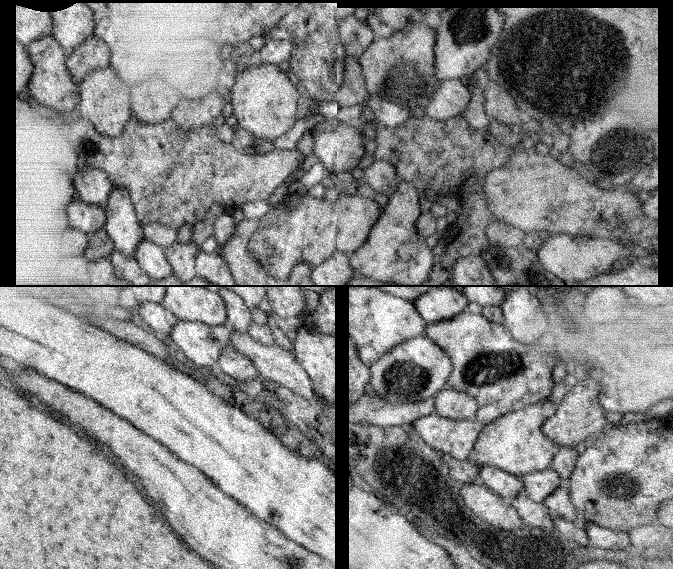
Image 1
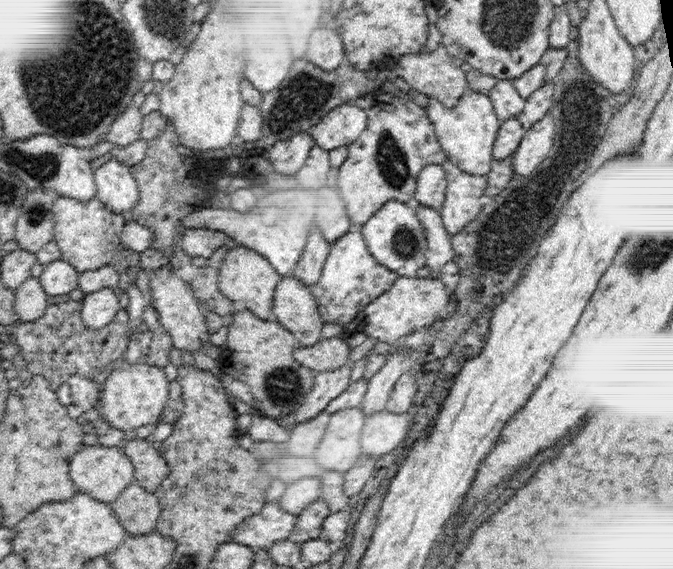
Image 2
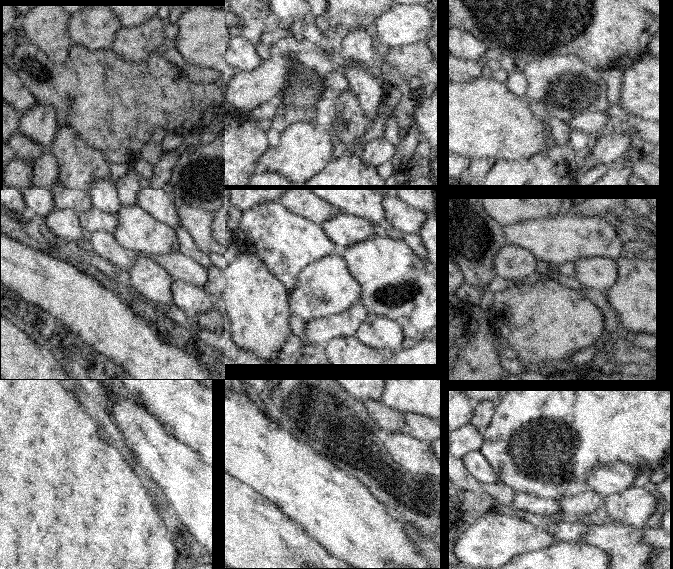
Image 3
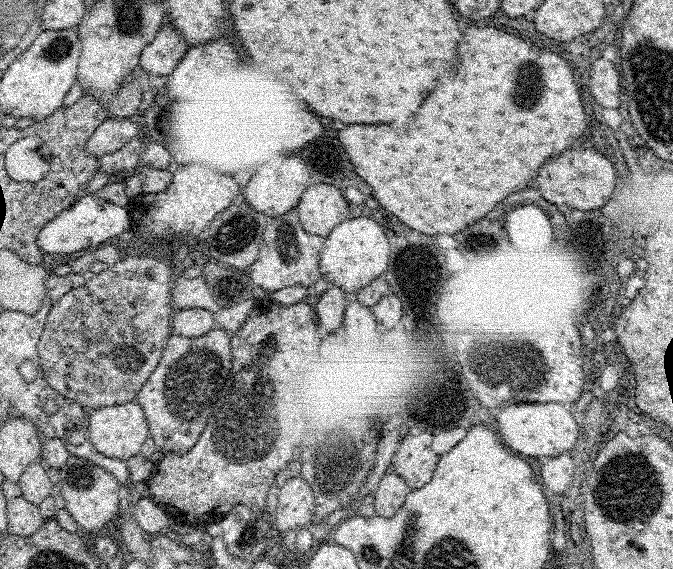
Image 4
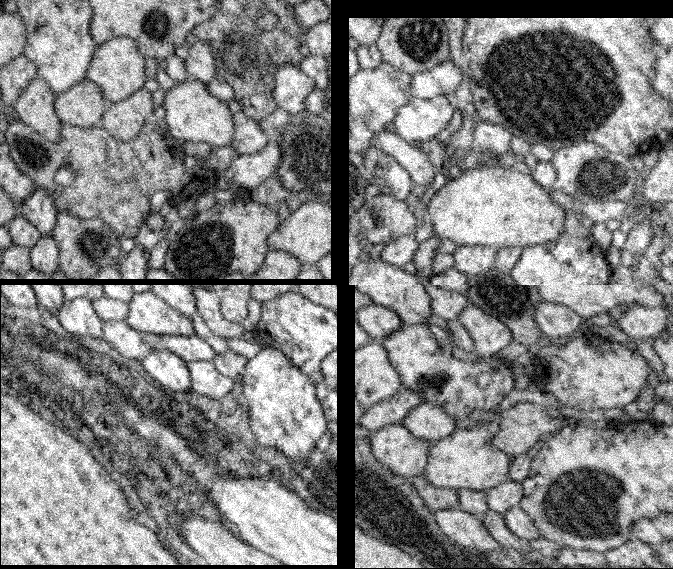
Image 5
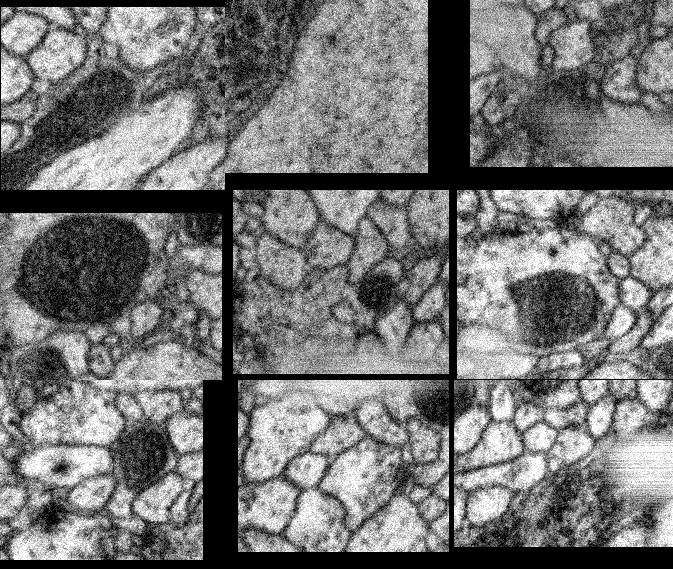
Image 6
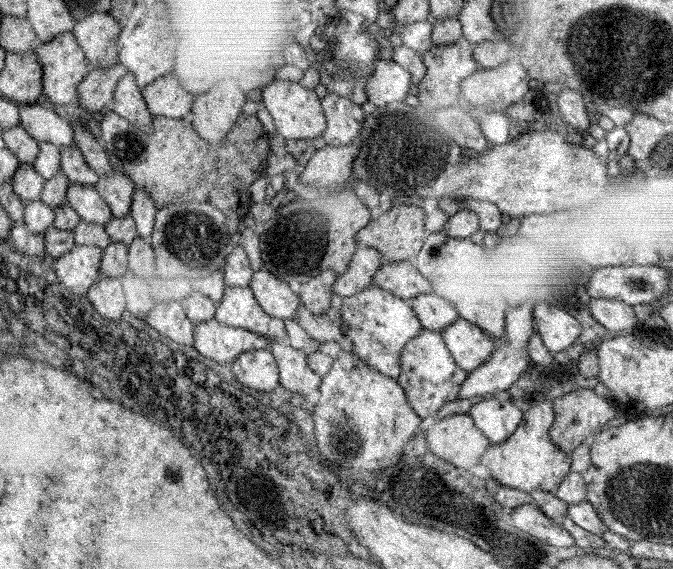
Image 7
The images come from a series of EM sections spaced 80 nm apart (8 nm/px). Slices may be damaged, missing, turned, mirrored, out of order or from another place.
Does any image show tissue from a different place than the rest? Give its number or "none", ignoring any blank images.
4

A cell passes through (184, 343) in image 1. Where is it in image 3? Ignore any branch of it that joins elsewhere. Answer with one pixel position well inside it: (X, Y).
(149, 280)

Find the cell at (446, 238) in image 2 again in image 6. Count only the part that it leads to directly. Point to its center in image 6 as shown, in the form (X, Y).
(273, 546)

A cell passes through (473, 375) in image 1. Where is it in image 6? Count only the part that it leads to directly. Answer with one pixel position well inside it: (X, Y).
(267, 507)

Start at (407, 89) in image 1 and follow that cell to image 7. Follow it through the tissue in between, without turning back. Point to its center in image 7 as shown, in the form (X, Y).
(448, 65)

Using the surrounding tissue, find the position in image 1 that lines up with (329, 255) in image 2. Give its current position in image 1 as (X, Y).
(394, 303)

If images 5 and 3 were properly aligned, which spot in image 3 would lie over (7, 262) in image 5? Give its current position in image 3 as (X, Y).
(8, 182)

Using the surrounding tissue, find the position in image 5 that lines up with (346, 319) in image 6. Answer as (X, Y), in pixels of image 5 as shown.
(65, 181)

